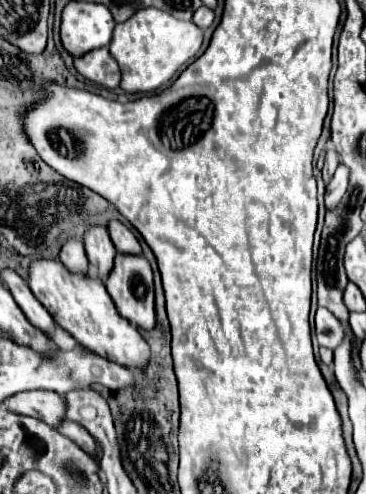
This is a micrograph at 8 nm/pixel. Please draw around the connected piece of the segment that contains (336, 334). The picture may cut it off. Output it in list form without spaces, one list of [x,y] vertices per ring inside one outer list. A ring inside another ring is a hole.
[[[318,307],[314,323],[316,323],[316,339],[318,339],[320,347],[336,349],[342,343],[342,339],[344,339],[342,325],[326,307]]]

